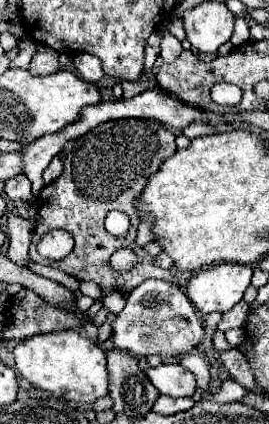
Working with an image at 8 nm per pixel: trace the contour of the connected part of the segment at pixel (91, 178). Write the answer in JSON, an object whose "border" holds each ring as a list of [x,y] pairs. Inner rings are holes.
{"border":[[[117,119],[91,129],[83,137],[75,141],[75,147],[67,153],[65,171],[63,175],[45,185],[37,197],[37,227],[33,233],[29,255],[35,263],[53,265],[61,271],[73,275],[77,281],[93,281],[105,293],[105,289],[113,289],[119,293],[129,293],[141,281],[147,279],[163,279],[175,283],[175,275],[169,269],[161,269],[155,265],[155,257],[147,255],[143,247],[135,243],[137,227],[139,227],[139,213],[137,213],[137,199],[141,197],[149,177],[159,171],[163,161],[177,151],[173,131],[165,129],[161,123],[153,119]],[[109,211],[123,211],[131,217],[131,229],[125,239],[117,239],[109,235],[103,227],[103,221]],[[51,229],[63,229],[71,233],[75,239],[73,251],[59,261],[51,261],[39,255],[37,243],[39,239],[49,233]],[[119,247],[131,247],[139,255],[139,265],[129,273],[115,273],[109,267],[109,257]]]}

